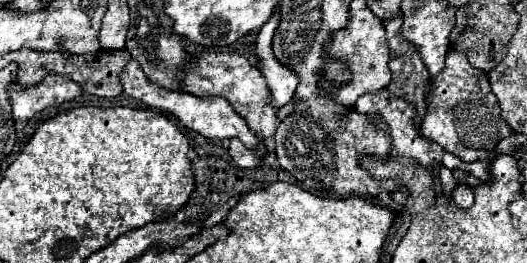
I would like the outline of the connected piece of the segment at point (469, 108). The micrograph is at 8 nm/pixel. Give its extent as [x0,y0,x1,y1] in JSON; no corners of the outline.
[421,50,511,162]

